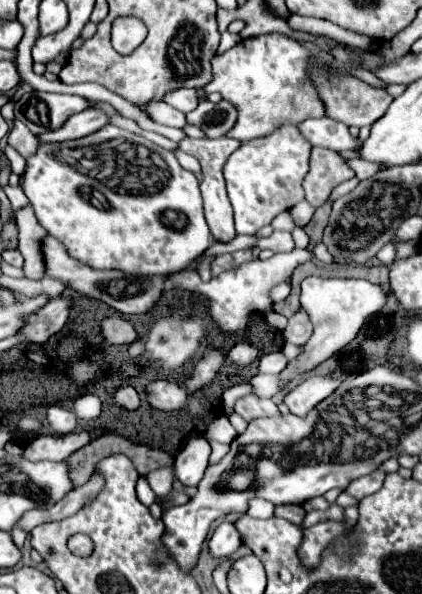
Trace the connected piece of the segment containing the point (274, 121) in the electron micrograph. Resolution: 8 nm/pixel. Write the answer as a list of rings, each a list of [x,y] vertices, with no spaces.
[[[283,33],[257,35],[257,37],[239,41],[235,47],[225,51],[223,55],[213,57],[213,81],[209,85],[205,85],[205,91],[207,93],[219,91],[223,95],[223,99],[229,99],[229,101],[233,101],[233,105],[237,105],[239,117],[233,127],[233,137],[237,141],[245,143],[245,141],[251,141],[257,137],[265,137],[283,125],[299,125],[301,121],[305,121],[309,117],[325,117],[325,105],[313,83],[315,77],[321,75],[323,67],[325,67],[327,77],[329,77],[329,73],[335,73],[335,77],[351,75],[351,71],[345,67],[335,67],[335,65],[325,63],[321,57],[313,55],[305,45],[301,45],[299,41],[295,41],[289,35],[283,35]]]

